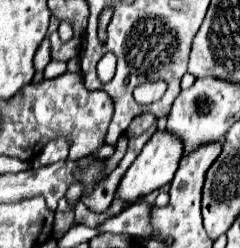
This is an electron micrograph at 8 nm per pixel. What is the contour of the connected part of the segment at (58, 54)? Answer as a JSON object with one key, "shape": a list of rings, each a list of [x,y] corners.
{"shape":[[[57,32],[51,34],[51,56],[53,56],[53,60],[69,62],[77,54],[79,54],[79,40],[77,38],[73,38],[69,42],[61,42]]]}

